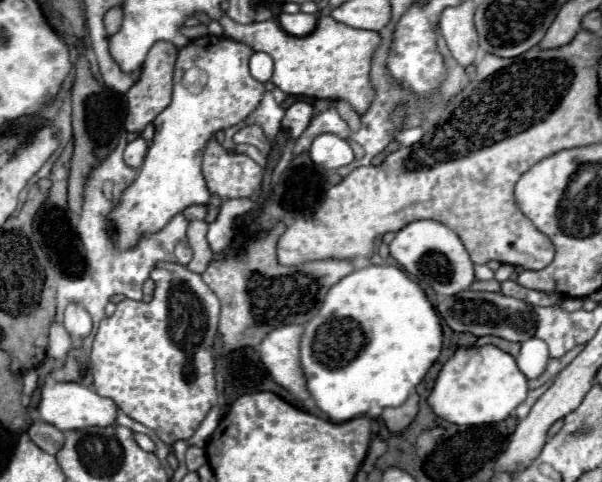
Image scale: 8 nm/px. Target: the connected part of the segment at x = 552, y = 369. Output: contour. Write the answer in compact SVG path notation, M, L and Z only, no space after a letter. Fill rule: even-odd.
M579 345L569 351L561 359L550 359L545 372L538 379L529 381L529 390L540 387L541 383L554 378L563 368L565 368L565 366L567 366L574 359L575 356L577 356L577 354L579 354L579 352L583 350L583 348L584 345Z

